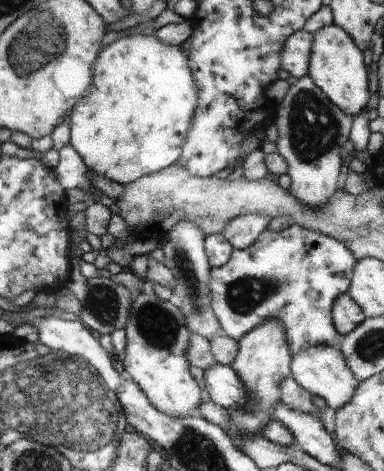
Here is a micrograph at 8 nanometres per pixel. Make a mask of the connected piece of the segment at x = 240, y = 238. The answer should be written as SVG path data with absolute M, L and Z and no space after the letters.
M257 212L243 214L227 222L221 234L231 243L233 249L243 250L247 246L257 244L259 234L266 230L270 222L271 216L263 216Z

